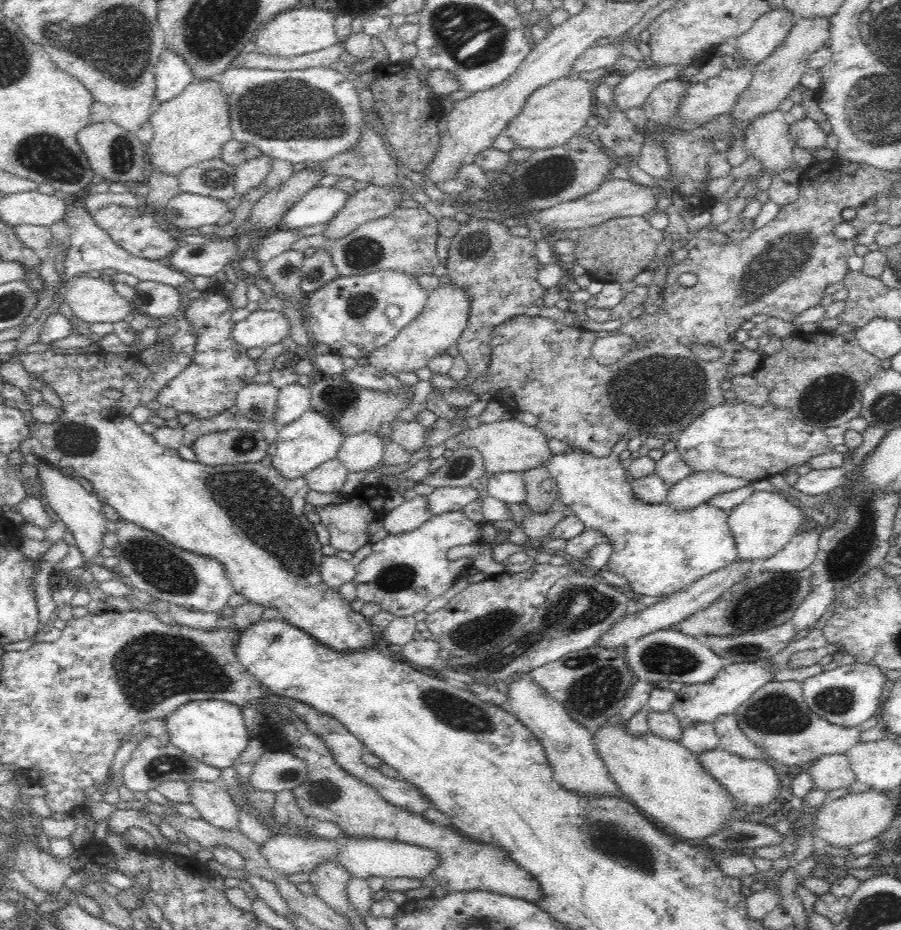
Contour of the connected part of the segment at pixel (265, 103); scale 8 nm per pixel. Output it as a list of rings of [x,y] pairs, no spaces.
[[[230,67],[219,83],[230,112],[233,139],[252,144],[277,161],[322,163],[350,150],[362,135],[365,114],[342,67],[291,71]]]

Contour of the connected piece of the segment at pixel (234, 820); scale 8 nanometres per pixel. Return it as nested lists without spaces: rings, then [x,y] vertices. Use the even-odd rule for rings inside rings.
[[[184,780],[188,783],[188,795],[201,814],[201,818],[219,829],[232,830],[238,826],[239,808],[228,794],[226,788],[218,782],[205,780]]]

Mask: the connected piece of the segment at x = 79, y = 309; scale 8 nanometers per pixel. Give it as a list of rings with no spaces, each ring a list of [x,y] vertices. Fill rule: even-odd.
[[[80,276],[66,284],[64,293],[66,304],[75,316],[90,324],[114,324],[135,312],[131,301],[124,299],[114,288],[113,282],[104,277]]]

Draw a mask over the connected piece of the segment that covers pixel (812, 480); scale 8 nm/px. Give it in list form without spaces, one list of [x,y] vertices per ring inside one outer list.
[[[812,470],[800,475],[793,488],[805,496],[820,496],[836,490],[844,481],[842,470]]]

